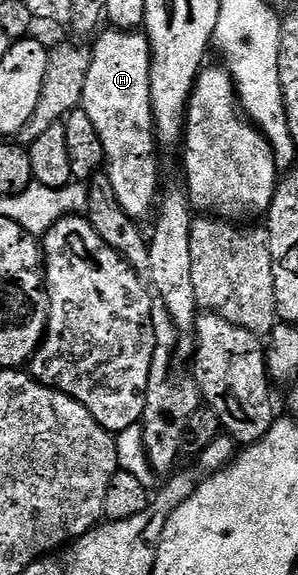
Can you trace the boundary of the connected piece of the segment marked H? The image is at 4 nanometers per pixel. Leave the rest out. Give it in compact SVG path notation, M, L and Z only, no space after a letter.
M108 30L97 40L97 45L92 45L91 59L89 62L89 70L87 72L87 82L83 88L81 95L81 104L86 114L91 118L91 122L95 122L95 130L99 134L99 140L103 142L103 150L105 151L105 168L107 174L111 178L111 186L115 186L115 194L119 197L119 206L123 206L123 210L128 216L134 218L142 218L153 208L153 203L157 200L157 148L159 149L159 141L155 135L155 125L153 123L153 99L151 98L151 86L149 85L149 65L151 57L149 54L148 39L140 31L123 32L120 30Z

